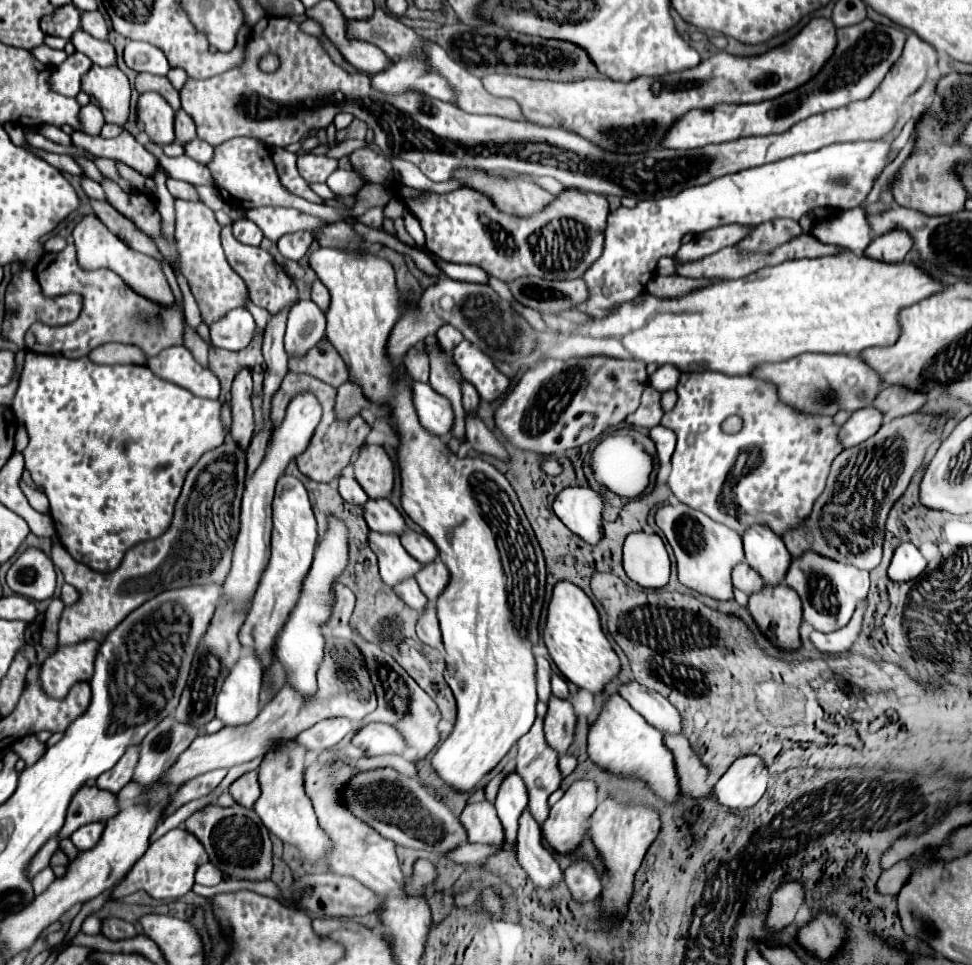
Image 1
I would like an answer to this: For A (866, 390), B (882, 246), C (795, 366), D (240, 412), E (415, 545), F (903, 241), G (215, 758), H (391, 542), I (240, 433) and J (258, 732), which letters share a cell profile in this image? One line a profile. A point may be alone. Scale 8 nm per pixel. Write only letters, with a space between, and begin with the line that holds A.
A C
B F
D I
E
G J
H

